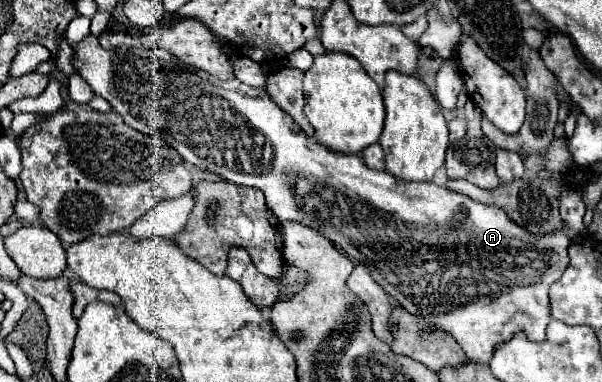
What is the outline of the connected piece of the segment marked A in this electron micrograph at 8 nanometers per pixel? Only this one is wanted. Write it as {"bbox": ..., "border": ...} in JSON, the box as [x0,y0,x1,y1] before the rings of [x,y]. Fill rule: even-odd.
{"bbox":[74,34,586,364],"border":[[[90,34],[76,46],[74,68],[90,84],[94,94],[106,98],[134,130],[160,136],[192,166],[220,174],[232,184],[260,188],[266,196],[266,206],[280,222],[296,220],[314,226],[344,250],[348,258],[364,264],[372,278],[396,298],[406,312],[448,332],[462,346],[470,362],[488,364],[494,356],[494,348],[510,340],[518,330],[526,332],[534,342],[544,342],[550,322],[548,288],[566,270],[568,246],[576,236],[586,234],[582,224],[586,204],[580,186],[562,186],[560,190],[560,198],[564,198],[560,200],[560,216],[568,230],[538,238],[516,226],[502,208],[484,206],[464,194],[430,182],[402,182],[388,172],[370,170],[366,162],[362,162],[362,156],[332,152],[316,142],[316,138],[306,136],[264,90],[250,88],[236,78],[218,80],[202,70],[184,66],[166,50],[132,46],[104,50],[96,42],[96,36]]]}

